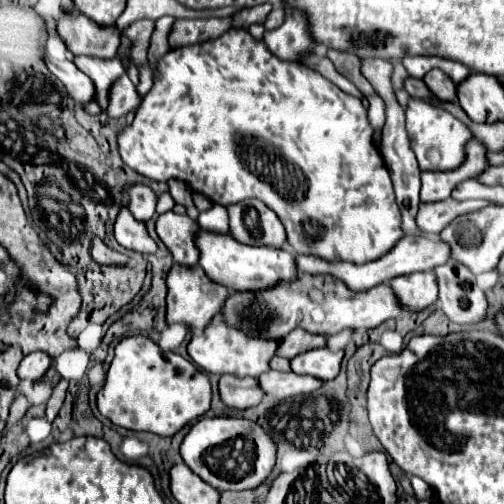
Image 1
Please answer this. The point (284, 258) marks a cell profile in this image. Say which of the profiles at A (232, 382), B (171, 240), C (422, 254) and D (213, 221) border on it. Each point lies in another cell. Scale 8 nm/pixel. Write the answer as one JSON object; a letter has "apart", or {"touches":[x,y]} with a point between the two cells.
{"A":"apart","B":{"touches":[195,246]},"C":{"touches":[295,264]},"D":{"touches":[213,230]}}

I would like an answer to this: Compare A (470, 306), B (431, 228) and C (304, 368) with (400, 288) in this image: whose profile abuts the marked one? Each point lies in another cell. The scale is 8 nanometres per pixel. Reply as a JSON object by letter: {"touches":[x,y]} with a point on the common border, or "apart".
{"A":{"touches":[436,286]},"B":"apart","C":"apart"}

